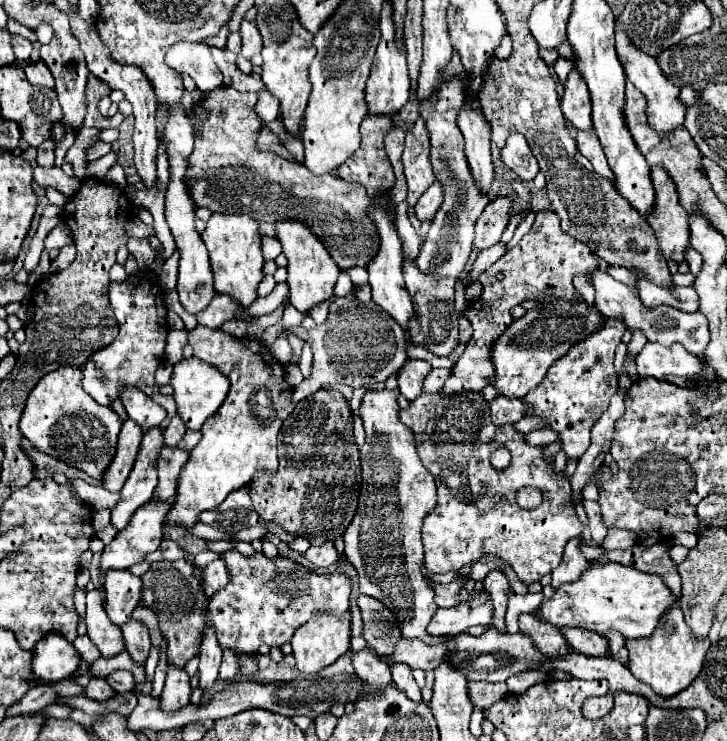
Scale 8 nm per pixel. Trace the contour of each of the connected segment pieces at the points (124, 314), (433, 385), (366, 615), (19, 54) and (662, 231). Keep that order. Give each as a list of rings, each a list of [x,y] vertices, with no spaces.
[[[140,270],[128,276],[126,282],[112,282],[110,290],[110,308],[118,320],[118,336],[106,348],[94,352],[84,364],[84,390],[98,402],[108,406],[114,396],[118,396],[118,388],[124,384],[136,386],[146,394],[154,392],[154,372],[164,360],[168,322],[166,322],[166,302],[164,288],[158,280],[158,274],[152,270]]]
[[[448,368],[432,370],[426,376],[426,380],[424,380],[424,392],[438,392],[438,390],[442,390],[442,386],[450,378],[450,374],[452,374],[452,370],[448,370]]]
[[[360,596],[358,606],[364,620],[364,640],[376,654],[390,654],[394,650],[394,644],[402,640],[394,614],[370,596]]]
[[[14,36],[14,44],[12,44],[12,48],[14,48],[14,54],[16,54],[16,62],[18,62],[18,64],[24,64],[24,62],[30,60],[32,44],[30,44],[26,38],[22,38],[22,36]]]
[[[652,166],[652,184],[656,190],[656,204],[648,224],[656,234],[662,256],[680,262],[684,260],[684,250],[690,240],[688,214],[678,204],[676,184],[664,166]]]

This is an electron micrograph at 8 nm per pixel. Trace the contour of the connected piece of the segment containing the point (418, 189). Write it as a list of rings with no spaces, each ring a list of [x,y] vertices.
[[[422,118],[414,122],[414,126],[406,132],[406,148],[402,154],[404,174],[408,180],[408,204],[414,206],[418,198],[428,190],[428,186],[436,180],[434,168],[430,162],[430,140],[428,128]]]

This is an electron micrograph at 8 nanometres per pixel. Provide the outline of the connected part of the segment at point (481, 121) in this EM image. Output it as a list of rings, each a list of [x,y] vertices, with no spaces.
[[[468,106],[460,108],[458,116],[460,132],[466,140],[466,160],[474,182],[482,194],[488,194],[494,182],[494,162],[490,152],[490,124],[482,112]]]

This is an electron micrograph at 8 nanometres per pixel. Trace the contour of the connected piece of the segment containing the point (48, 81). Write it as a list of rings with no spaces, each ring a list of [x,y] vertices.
[[[42,60],[28,64],[28,66],[24,68],[24,72],[26,72],[26,78],[28,78],[30,84],[54,88],[54,76],[52,76],[52,72],[46,68],[46,64],[42,64]]]

